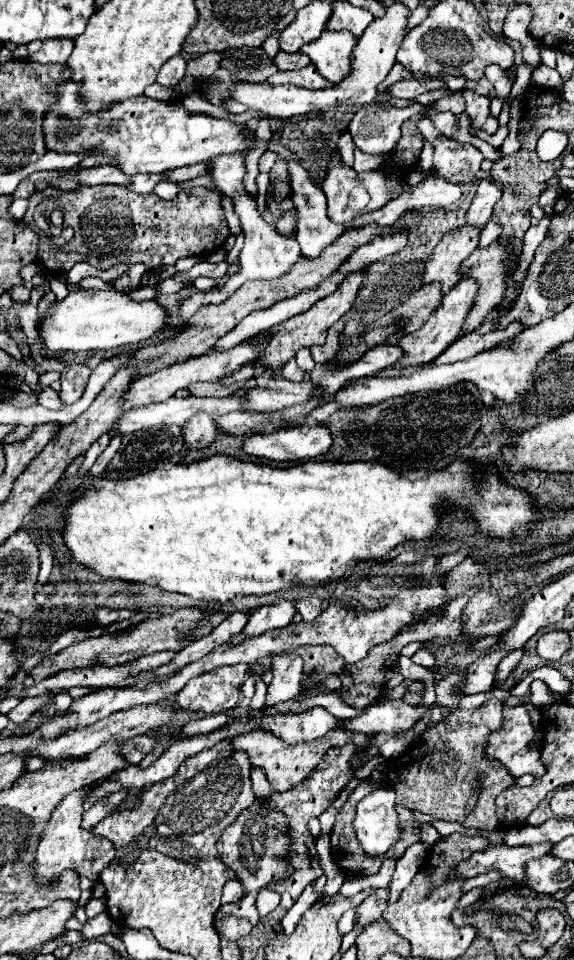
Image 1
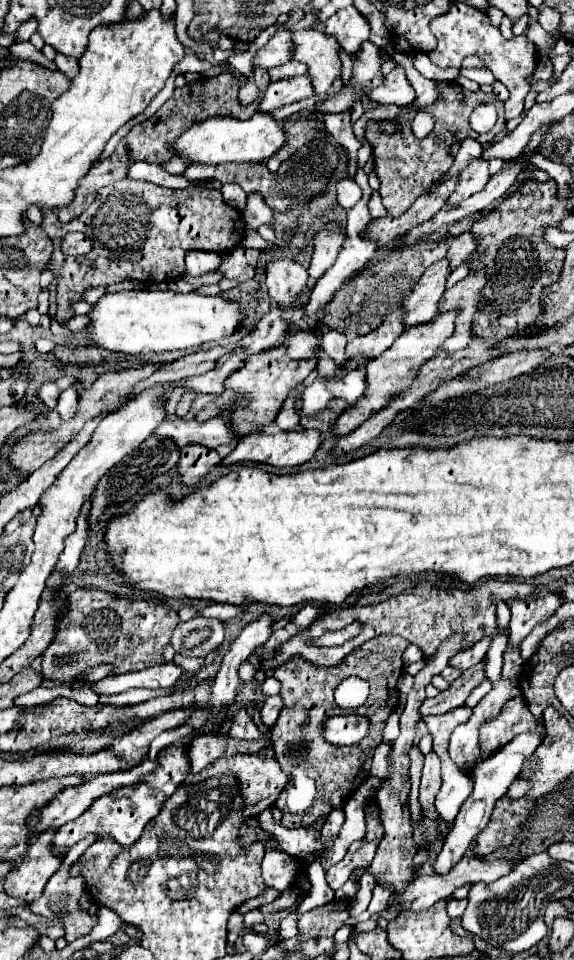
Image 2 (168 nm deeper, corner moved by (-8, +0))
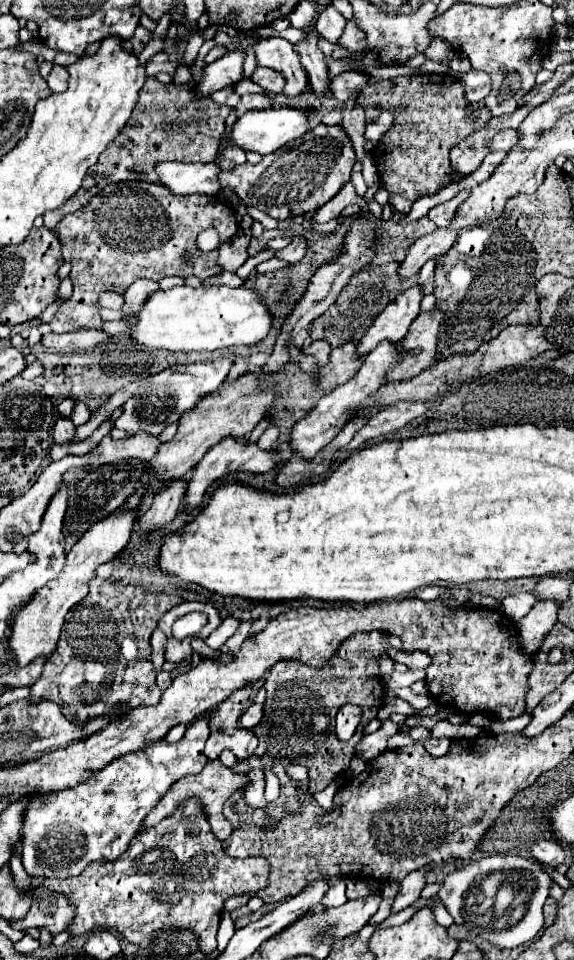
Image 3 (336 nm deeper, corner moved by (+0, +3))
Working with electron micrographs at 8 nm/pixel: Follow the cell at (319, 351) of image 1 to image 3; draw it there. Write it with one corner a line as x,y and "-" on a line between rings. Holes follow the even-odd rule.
311,342
307,348
305,348
305,354
311,354
317,358
317,366
325,366
329,362
329,352
331,352
331,346
327,342

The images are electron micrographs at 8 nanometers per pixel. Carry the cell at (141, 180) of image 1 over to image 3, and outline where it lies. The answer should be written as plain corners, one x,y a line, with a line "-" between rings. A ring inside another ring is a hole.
319,124
303,138
285,144
281,150
267,154
259,164
239,164
231,172
221,172
221,186
229,186
239,196
241,204
255,206
277,220
287,220
299,214
309,214
329,202
351,176
355,164
353,142
341,126

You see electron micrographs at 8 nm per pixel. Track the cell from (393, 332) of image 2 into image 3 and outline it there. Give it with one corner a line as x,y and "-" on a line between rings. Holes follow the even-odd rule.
347,342
347,344
331,350
329,364
321,368
321,382
319,382
321,390
331,392
339,384
343,384
355,376
355,372
363,364
363,356
357,358
355,348
357,348
355,342

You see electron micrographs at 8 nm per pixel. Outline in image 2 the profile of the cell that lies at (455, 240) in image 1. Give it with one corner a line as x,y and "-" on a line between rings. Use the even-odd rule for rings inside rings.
447,257
435,261
431,267
427,267
427,271
419,279
419,283
413,287
411,295
403,301
403,307
407,309
405,325
411,327
411,325
419,325
419,323
429,323
429,321
433,321
433,317
439,315
439,299
445,293
449,273
451,273
451,269
449,269

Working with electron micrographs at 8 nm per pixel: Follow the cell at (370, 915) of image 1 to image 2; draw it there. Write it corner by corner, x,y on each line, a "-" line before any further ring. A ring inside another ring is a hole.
453,633
453,637
445,639
439,647
439,651
429,659
427,667
423,671
419,671
415,675
415,685
407,695
407,703
405,709
401,713
401,735
393,741
393,753
391,753
391,763
393,763
393,773
383,781
379,793
377,793
377,803
381,809
381,823
385,827
385,837
379,843
377,855
371,863
371,867
359,868
354,871
356,878
359,880
362,874
368,869
379,885
383,887
391,887
393,889
393,897
397,897
397,893
401,893
401,889
405,889
405,885
409,885
409,881
413,881
413,857
415,857
415,841
413,841
413,827
411,827
411,817
409,817
409,805
407,805
407,797
409,797
409,755
407,751
413,745
415,739
415,725
419,721
419,705
425,699
425,687
429,685
433,675
439,675
445,667
449,667
451,657
455,657
455,653
461,651
463,647
463,633

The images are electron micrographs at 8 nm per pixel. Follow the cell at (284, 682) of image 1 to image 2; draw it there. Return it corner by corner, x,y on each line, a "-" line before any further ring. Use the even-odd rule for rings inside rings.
271,695
265,699
263,703
263,709
261,709
261,719
263,719
263,725
273,725
279,717
283,709
283,699
281,695

